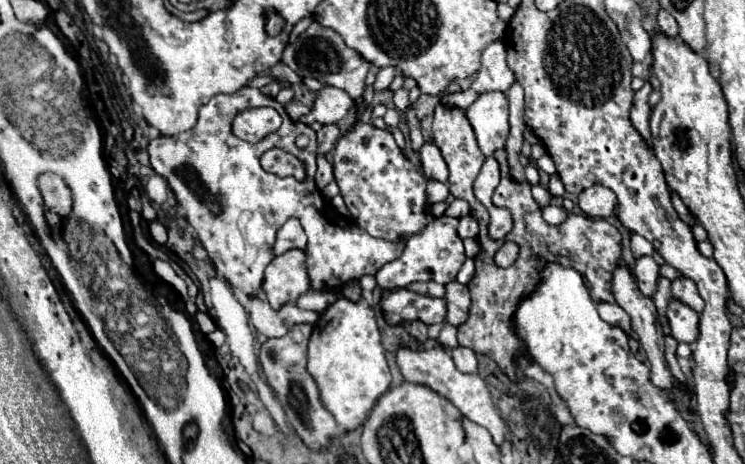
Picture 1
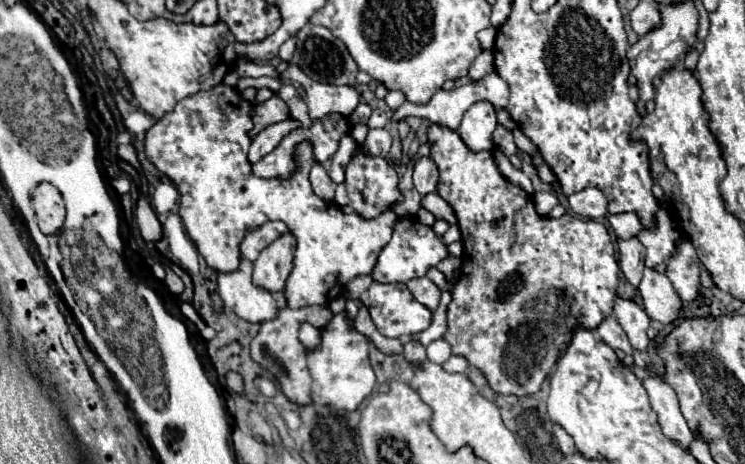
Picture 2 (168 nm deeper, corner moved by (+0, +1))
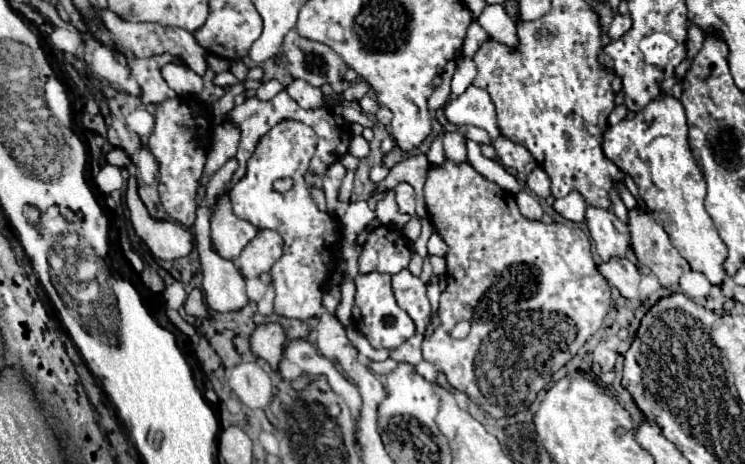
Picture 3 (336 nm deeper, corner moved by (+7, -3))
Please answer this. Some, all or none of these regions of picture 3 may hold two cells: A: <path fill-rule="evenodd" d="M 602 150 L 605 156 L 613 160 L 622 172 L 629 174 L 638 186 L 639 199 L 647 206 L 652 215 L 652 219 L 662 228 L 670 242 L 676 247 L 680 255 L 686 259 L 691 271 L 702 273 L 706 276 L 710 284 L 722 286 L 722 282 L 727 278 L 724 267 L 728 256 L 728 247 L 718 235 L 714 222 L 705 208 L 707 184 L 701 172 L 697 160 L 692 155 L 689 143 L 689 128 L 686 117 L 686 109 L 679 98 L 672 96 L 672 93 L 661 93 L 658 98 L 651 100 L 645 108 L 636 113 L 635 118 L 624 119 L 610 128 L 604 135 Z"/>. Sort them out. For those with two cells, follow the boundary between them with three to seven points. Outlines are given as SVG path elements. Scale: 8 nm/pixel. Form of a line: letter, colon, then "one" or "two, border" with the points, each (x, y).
A: one

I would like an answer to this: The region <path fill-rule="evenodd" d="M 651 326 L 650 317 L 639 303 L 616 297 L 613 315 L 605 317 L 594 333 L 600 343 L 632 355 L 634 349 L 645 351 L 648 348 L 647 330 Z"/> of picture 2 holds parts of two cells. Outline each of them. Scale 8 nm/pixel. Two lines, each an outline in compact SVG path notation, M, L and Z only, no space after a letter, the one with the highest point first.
M616 297L612 316L625 331L632 348L640 351L648 348L650 338L647 337L647 330L652 326L652 322L639 303Z
M612 315L605 317L605 320L601 321L601 324L594 331L600 343L609 345L613 350L622 350L625 355L632 355L634 348L632 348L625 331L621 328L617 319Z

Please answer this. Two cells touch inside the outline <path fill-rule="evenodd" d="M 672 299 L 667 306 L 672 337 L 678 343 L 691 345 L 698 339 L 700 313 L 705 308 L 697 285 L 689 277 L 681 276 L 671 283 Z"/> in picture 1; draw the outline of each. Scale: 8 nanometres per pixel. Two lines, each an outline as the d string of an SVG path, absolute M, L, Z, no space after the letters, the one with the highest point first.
M681 276L671 283L672 298L681 301L691 307L693 311L700 314L705 308L705 301L702 300L697 290L697 285L689 277Z
M674 298L670 299L666 314L672 337L674 337L678 343L686 343L690 346L691 343L697 341L698 333L700 333L698 324L700 314Z

